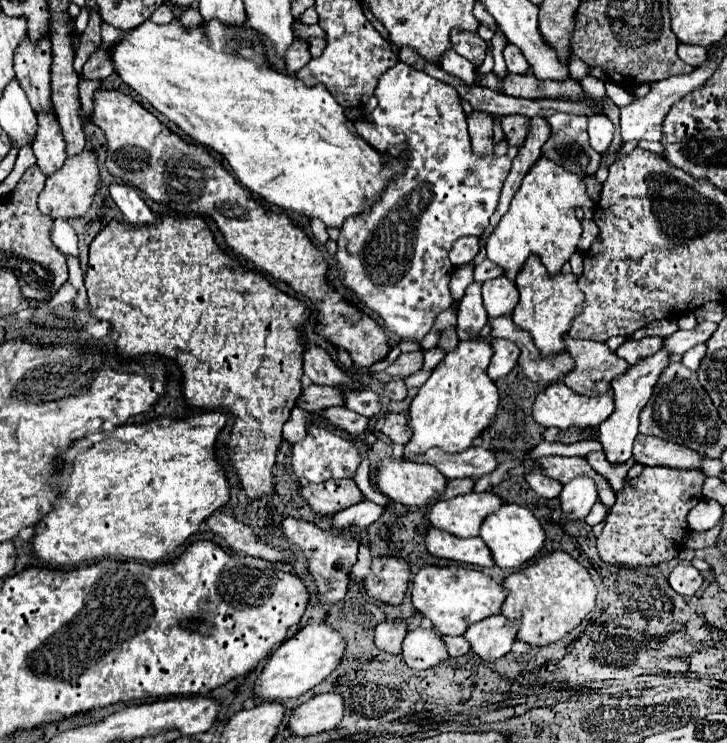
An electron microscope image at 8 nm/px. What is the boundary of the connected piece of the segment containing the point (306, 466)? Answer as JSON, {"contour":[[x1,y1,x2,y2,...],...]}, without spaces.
{"contour":[[315,424,307,426,307,436,303,440,289,444,289,452,291,452,291,468,295,476,305,482,327,482,327,480,353,478,361,464,361,452,353,440,337,436,331,430,315,426]]}

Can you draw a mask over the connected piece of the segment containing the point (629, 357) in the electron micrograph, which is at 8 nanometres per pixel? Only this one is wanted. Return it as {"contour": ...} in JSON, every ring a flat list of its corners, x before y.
{"contour":[[641,338,641,340,627,340,617,348,617,356,627,360,629,364,637,364,639,360,645,360,653,356,661,348,661,338]]}

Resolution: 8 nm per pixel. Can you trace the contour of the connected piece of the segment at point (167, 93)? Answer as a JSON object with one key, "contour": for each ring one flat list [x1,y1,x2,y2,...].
{"contour":[[145,20,113,46,111,56,125,84,195,142,223,154,245,188,283,210,319,218,327,228,341,228,347,218,369,210,383,198,389,182,407,168,409,148,405,146,401,156,391,160,375,150,357,134,355,124,345,116,325,86,317,84,307,88,299,78,271,70,261,40,247,26,239,30,209,24,209,32,201,32,201,26,197,30,185,30,179,22,159,26]]}

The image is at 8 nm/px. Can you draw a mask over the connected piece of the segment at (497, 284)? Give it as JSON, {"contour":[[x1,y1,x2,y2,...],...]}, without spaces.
{"contour":[[505,276,485,282,481,292,483,292,483,306,489,318,509,316,519,302,519,292,515,284,511,280,505,280]]}

